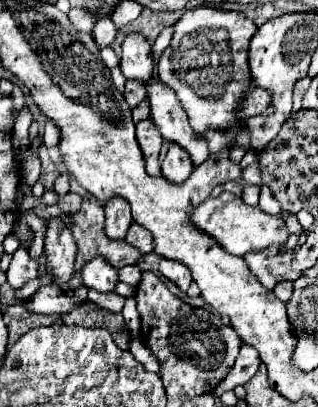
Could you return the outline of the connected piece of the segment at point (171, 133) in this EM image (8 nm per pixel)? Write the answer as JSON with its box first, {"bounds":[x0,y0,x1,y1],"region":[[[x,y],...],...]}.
{"bounds":[144,79,210,167],"region":[[[150,79],[144,87],[150,99],[150,117],[162,137],[186,149],[194,167],[204,163],[210,157],[208,143],[204,143],[204,139],[200,139],[200,135],[196,135],[196,131],[190,127],[186,111],[182,109],[174,91],[170,91],[170,87],[162,81],[154,79]]]}

